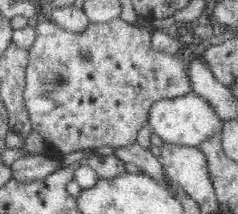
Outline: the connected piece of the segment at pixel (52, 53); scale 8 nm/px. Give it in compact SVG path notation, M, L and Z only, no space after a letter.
M38 16L32 24L36 36L31 47L28 49L28 64L25 68L26 85L23 92L23 99L26 111L29 114L32 131L36 131L38 135L44 139L46 145L49 144L51 147L55 148L56 153L68 154L77 150L93 149L103 146L118 148L137 142L137 132L143 126L147 125L148 109L154 101L179 97L192 91L188 78L187 57L185 55L172 56L171 54L156 50L152 46L152 28L150 26L140 27L139 25L133 25L123 21L120 18L115 18L105 23L93 24L89 22L88 27L83 32L69 32L61 26L58 26L55 22L41 20L40 16Z

